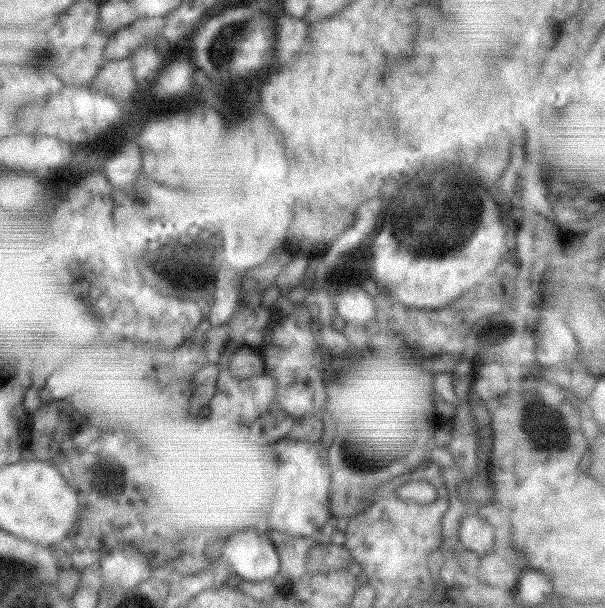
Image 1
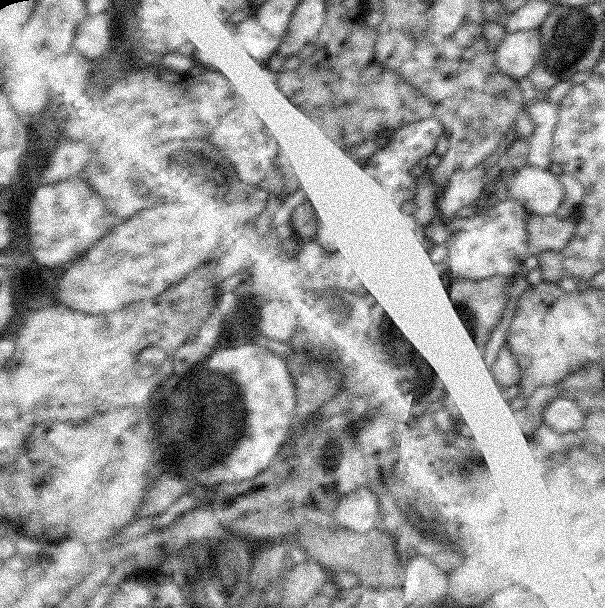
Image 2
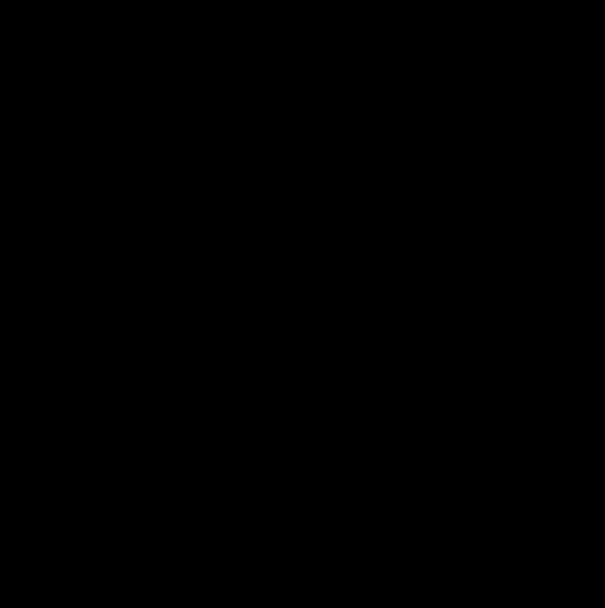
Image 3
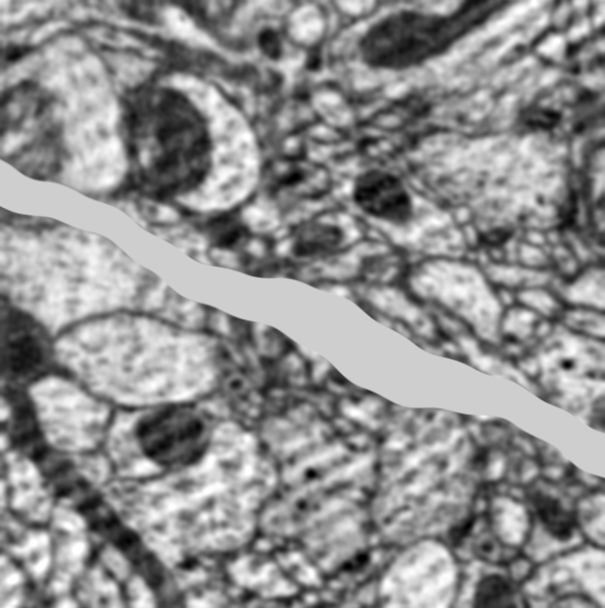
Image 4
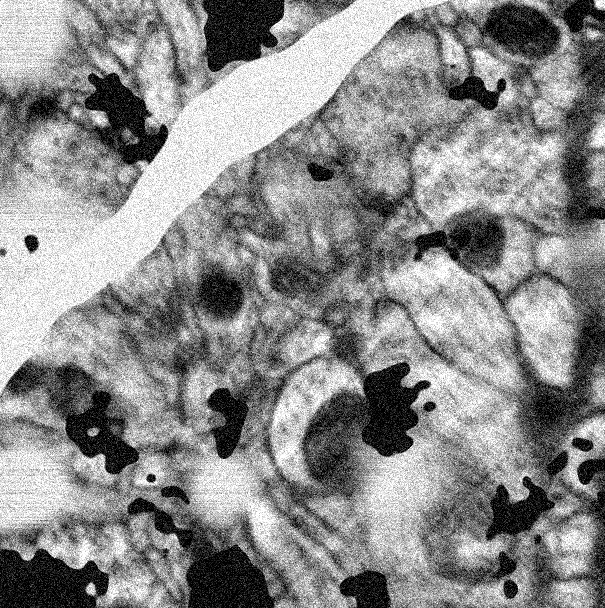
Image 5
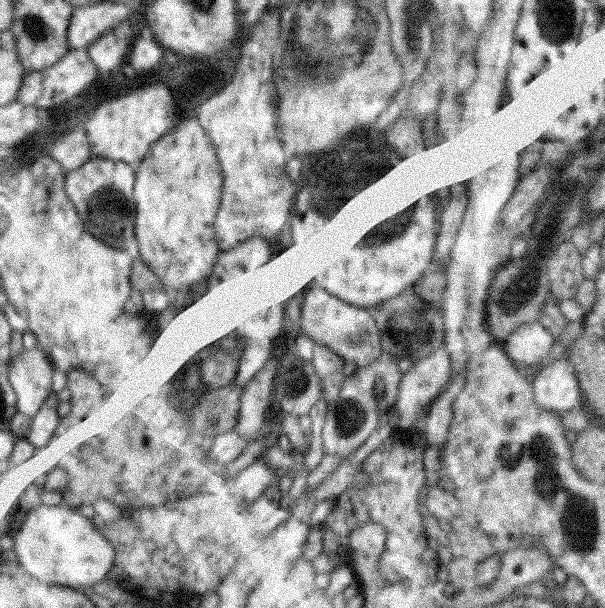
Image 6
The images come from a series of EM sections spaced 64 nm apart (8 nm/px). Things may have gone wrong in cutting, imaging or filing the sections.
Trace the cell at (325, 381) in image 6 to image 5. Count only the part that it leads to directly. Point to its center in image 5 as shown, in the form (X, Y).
(277, 320)

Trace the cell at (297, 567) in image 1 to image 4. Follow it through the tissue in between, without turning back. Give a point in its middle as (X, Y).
(508, 275)

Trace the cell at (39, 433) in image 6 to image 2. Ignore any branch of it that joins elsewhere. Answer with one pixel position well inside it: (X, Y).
(306, 23)

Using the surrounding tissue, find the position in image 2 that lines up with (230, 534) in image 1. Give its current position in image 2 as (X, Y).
(507, 172)

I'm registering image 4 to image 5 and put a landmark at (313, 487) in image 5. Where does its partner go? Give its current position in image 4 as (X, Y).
(168, 83)

